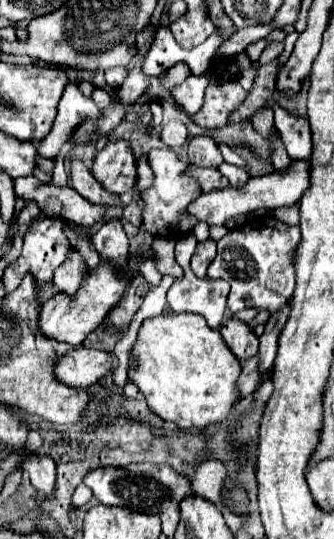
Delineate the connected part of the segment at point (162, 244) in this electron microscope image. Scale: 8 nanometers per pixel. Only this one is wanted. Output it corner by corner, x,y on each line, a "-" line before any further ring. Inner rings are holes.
155,237
153,241
153,249
155,249
155,261
157,261
157,269
161,275
171,275
177,281
183,277
183,269
179,267
179,263
175,261
175,241
167,239
167,237

